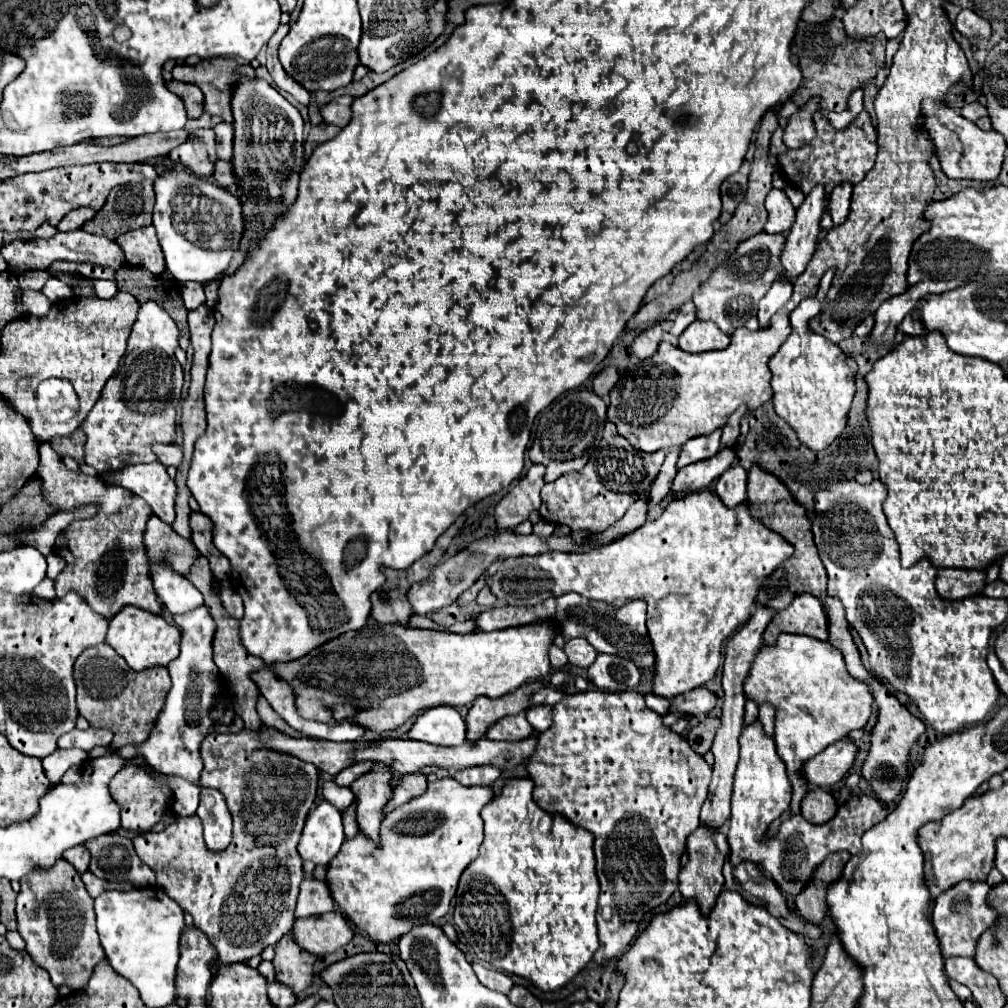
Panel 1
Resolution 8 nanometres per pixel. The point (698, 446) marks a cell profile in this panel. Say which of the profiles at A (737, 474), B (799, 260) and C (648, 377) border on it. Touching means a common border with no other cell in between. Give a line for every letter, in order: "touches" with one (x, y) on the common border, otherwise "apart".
A: apart
B: apart
C: touches (700, 435)

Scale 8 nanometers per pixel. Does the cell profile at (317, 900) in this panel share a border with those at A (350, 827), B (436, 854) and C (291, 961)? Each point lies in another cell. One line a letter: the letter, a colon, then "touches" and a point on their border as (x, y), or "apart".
A: apart
B: touches (330, 893)
C: apart

